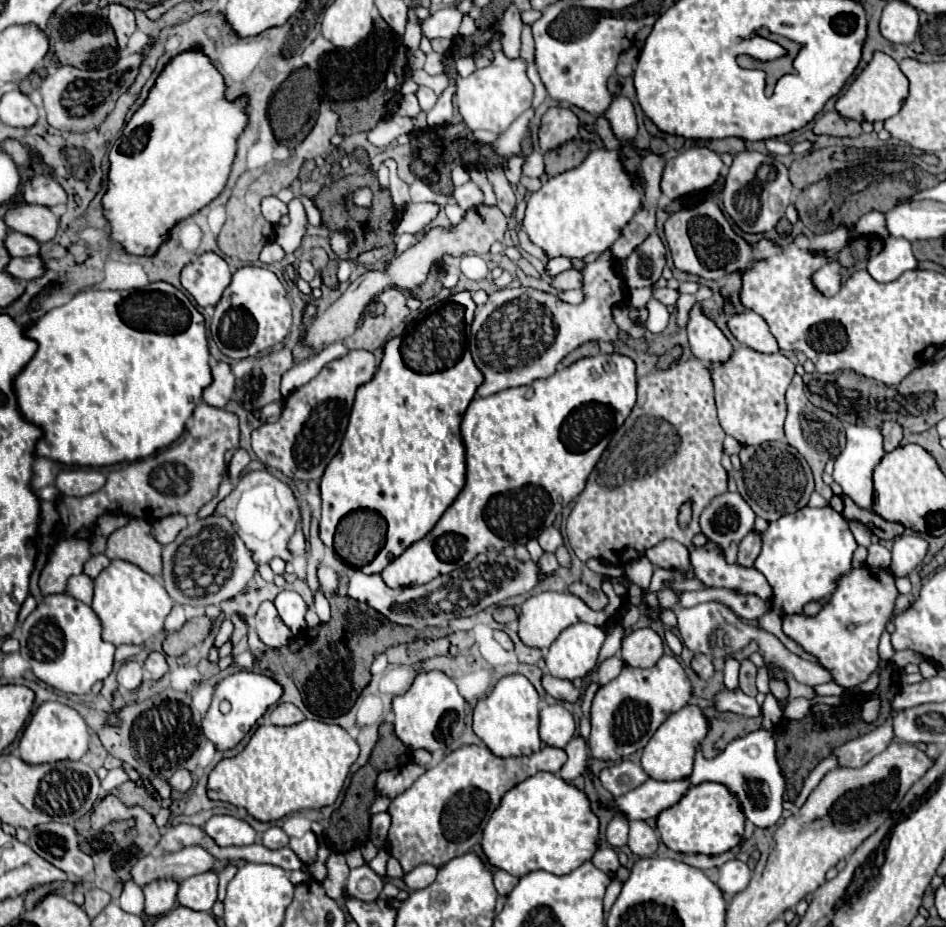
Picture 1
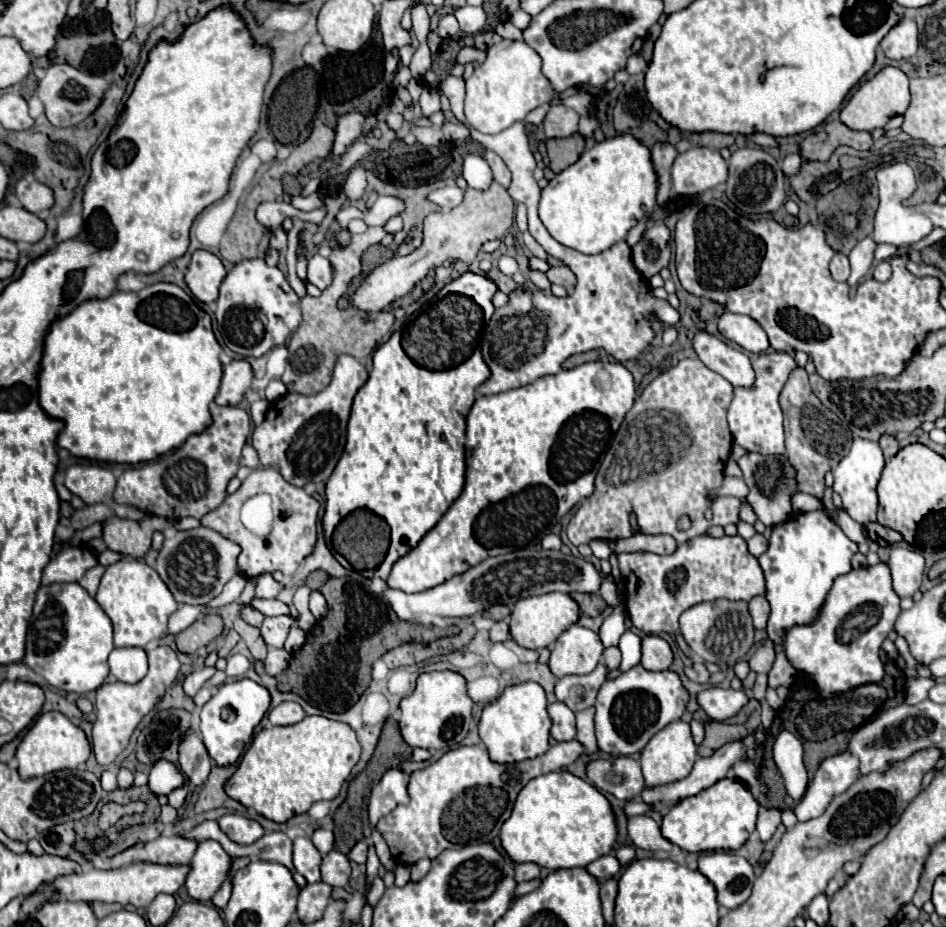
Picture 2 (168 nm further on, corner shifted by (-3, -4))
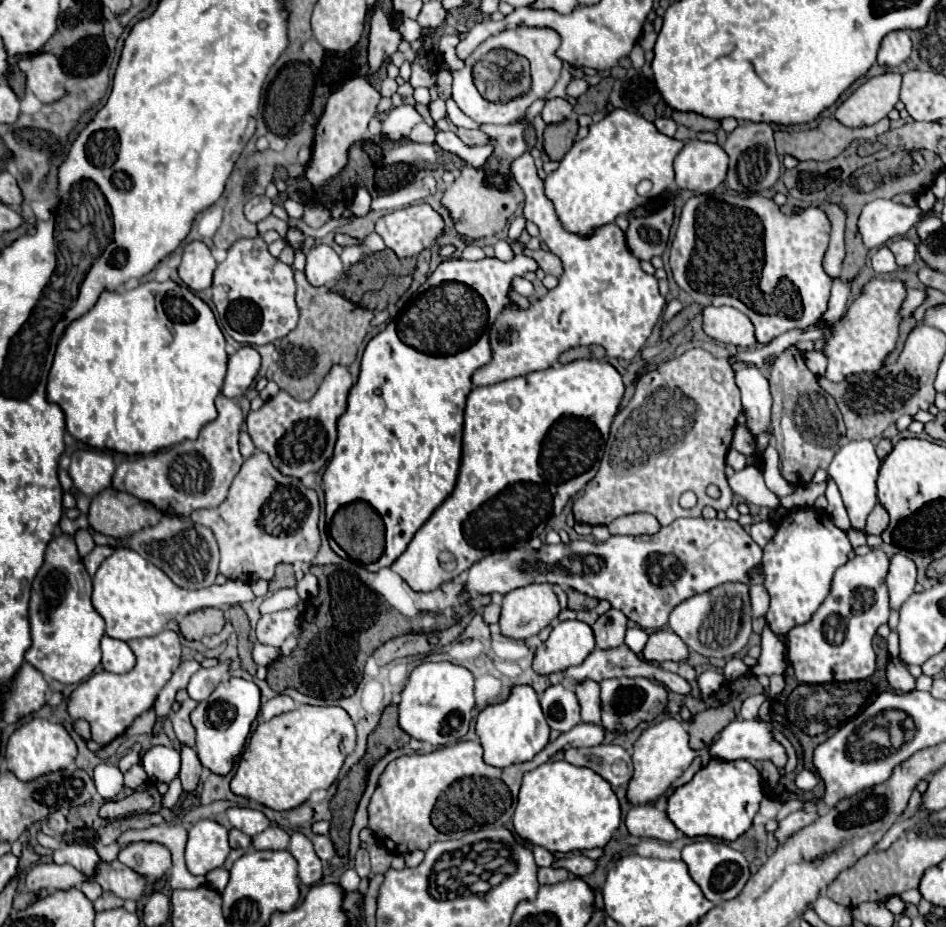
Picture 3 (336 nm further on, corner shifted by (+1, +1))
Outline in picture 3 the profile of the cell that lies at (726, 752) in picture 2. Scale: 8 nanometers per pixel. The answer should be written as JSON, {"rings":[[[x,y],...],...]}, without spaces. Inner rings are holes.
{"rings":[[[736,719],[722,729],[718,739],[710,745],[708,761],[738,761],[746,759],[751,763],[757,761],[774,761],[778,767],[784,767],[786,755],[782,745],[772,739],[772,725],[766,721],[744,721]]]}

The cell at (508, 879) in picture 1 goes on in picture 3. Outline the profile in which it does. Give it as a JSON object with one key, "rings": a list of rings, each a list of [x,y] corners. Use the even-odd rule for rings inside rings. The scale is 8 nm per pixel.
{"rings":[[[532,847],[532,853],[534,853],[534,861],[538,867],[548,867],[554,863],[554,855],[548,853],[546,849],[540,849],[540,847]]]}

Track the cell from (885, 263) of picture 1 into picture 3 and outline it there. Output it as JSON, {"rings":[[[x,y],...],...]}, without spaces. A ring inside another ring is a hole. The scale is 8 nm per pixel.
{"rings":[[[880,247],[874,255],[872,255],[872,267],[876,273],[892,273],[896,271],[896,261],[894,255],[890,253],[888,247]]]}

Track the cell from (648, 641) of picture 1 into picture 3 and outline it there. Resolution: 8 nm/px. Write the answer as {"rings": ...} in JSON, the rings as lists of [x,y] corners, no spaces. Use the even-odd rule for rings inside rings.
{"rings":[[[660,629],[648,637],[648,643],[646,643],[642,655],[650,663],[664,663],[670,659],[684,661],[688,657],[688,647],[674,631]]]}

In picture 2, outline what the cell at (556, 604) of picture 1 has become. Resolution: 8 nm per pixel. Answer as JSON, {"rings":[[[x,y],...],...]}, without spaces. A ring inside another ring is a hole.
{"rings":[[[550,592],[542,596],[530,596],[516,602],[512,614],[510,614],[510,636],[516,644],[532,650],[540,650],[550,646],[566,628],[570,628],[578,620],[580,608],[576,602],[562,592]]]}

